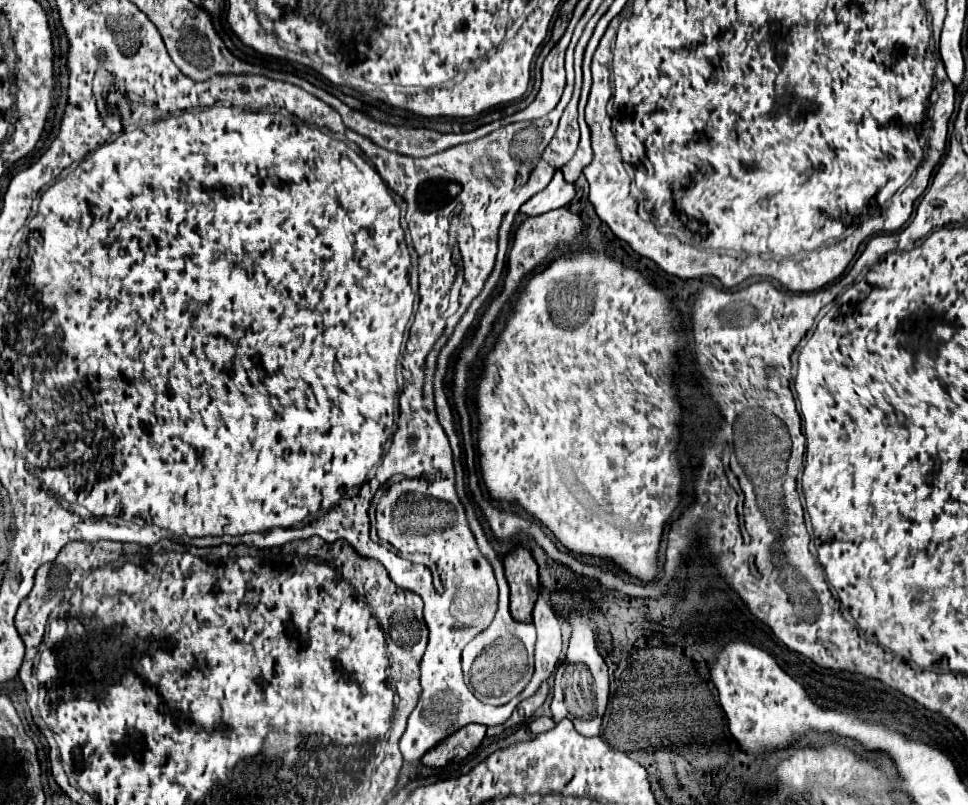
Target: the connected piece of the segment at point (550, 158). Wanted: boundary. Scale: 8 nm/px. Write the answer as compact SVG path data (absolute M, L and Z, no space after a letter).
M579 126L577 128L561 128L557 130L555 136L555 146L547 146L541 160L543 162L551 162L551 166L561 168L577 150L579 144Z

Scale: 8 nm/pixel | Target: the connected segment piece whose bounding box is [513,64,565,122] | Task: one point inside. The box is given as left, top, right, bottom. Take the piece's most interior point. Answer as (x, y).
(553, 83)

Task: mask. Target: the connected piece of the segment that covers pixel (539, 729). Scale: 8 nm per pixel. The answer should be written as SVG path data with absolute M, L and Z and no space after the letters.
M537 718L537 720L533 720L533 722L529 722L527 724L529 726L529 732L531 732L531 736L535 738L535 736L539 736L539 734L543 734L543 732L547 732L547 730L553 730L555 728L555 722L551 720L551 718Z

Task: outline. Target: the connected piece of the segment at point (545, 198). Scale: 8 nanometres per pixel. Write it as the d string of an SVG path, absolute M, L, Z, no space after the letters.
M557 170L553 180L547 184L547 188L543 188L533 198L529 198L521 206L521 212L525 216L539 216L549 210L557 210L557 208L567 206L573 200L573 196L575 196L575 186L565 182L561 170Z

